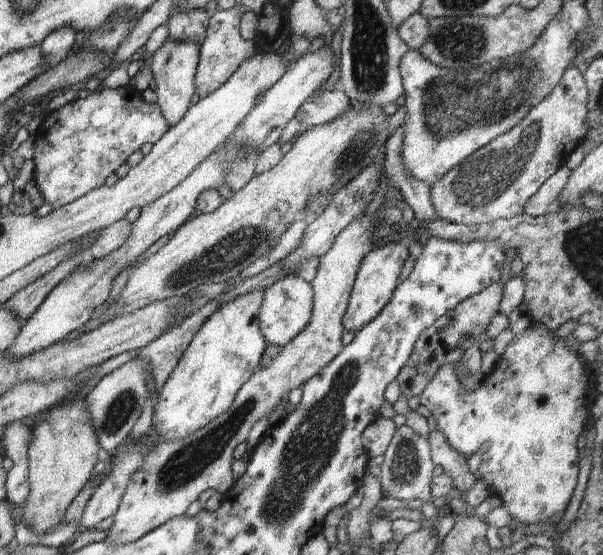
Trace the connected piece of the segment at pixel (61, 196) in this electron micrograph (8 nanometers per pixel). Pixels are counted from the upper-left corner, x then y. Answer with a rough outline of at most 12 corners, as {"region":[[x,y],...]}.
{"region":[[125,88],[46,113],[33,182],[53,210],[169,128]]}

